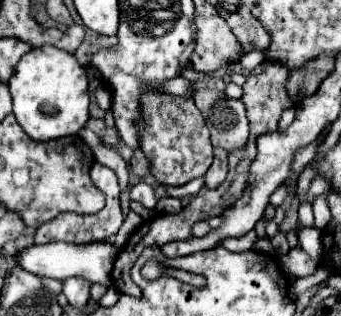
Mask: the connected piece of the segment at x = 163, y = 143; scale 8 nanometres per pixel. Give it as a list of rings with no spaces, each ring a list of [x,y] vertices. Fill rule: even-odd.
[[[145,93],[141,95],[143,117],[139,121],[141,149],[151,159],[151,171],[157,183],[183,185],[195,177],[203,177],[213,159],[213,147],[209,143],[209,131],[191,123],[205,123],[197,111],[193,99]]]

